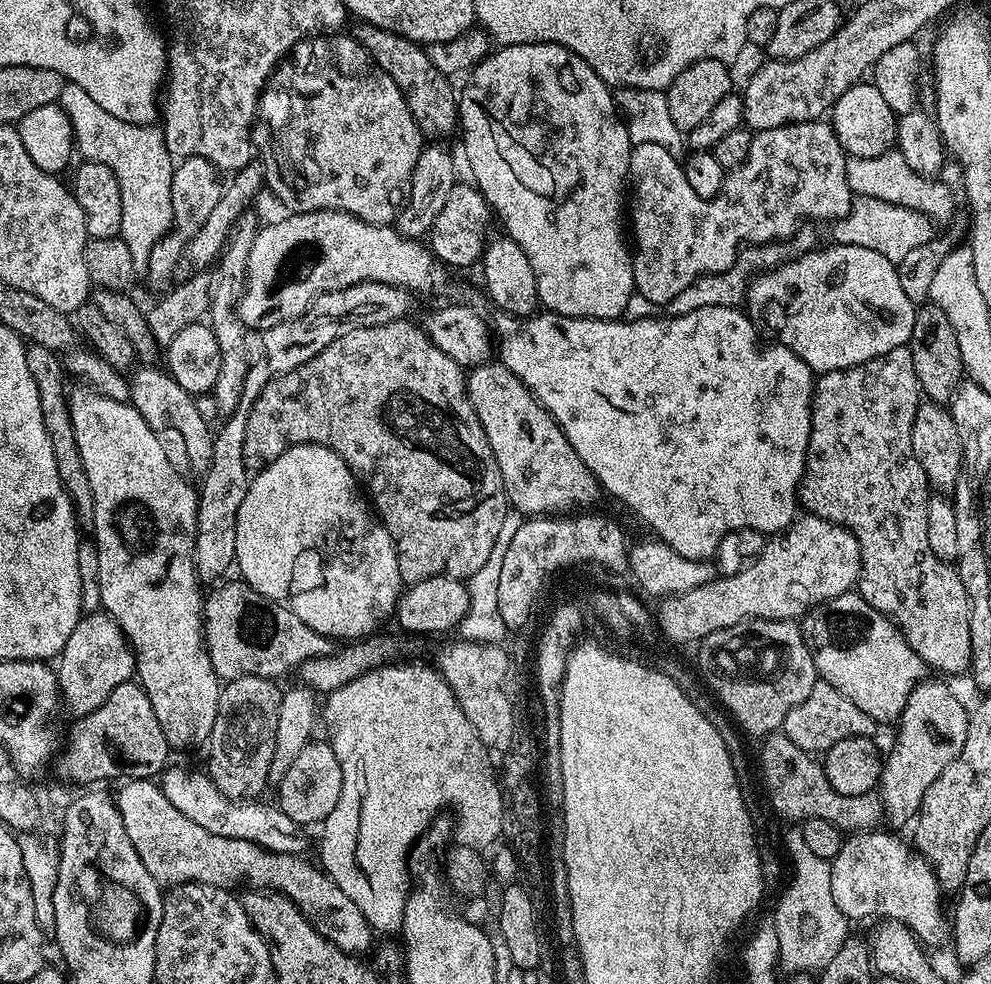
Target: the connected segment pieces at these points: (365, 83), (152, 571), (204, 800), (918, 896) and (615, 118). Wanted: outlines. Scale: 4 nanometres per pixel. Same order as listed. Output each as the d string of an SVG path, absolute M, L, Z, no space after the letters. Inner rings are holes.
M353 43L351 47L348 80L344 76L332 76L336 68L328 60L312 64L303 70L301 81L310 89L310 99L293 101L294 134L290 138L288 132L287 146L290 142L294 146L293 161L306 162L295 170L300 176L300 188L304 188L304 192L300 192L300 212L349 212L367 224L388 226L397 219L408 198L412 171L422 149L422 137L394 78L370 62L361 44ZM324 120L332 126L332 140L318 140L320 144L314 144L318 152L314 152L312 144L304 146L306 152L298 152L298 144L306 138L314 142L312 136L318 132L318 124L323 127Z
M87 386L73 387L68 397L70 406L70 418L74 422L75 437L78 438L78 452L82 454L82 466L86 466L86 478L90 478L90 490L94 490L94 514L90 531L94 535L94 543L98 554L98 578L101 584L101 602L103 611L107 612L116 622L125 640L132 645L136 653L136 676L138 683L145 694L150 698L150 706L154 706L154 715L158 717L158 723L162 725L162 734L166 734L166 742L169 749L196 748L207 745L210 734L214 730L214 718L218 714L218 698L222 681L216 675L214 666L208 657L208 649L204 647L204 601L205 597L200 596L202 581L196 575L196 559L194 558L194 542L196 541L196 519L198 518L198 492L187 480L189 477L174 463L165 441L155 430L138 414L131 403L123 404L114 402L114 398L106 398L100 392ZM184 620L192 624L184 632Z
M165 767L158 783L161 790L170 798L170 806L182 810L190 822L202 826L202 830L210 830L210 834L218 834L222 838L238 838L271 852L299 853L300 836L298 825L287 816L279 806L272 808L264 804L247 804L247 799L230 800L219 792L211 778L203 773L187 772L184 768Z
M891 831L857 832L849 835L844 841L842 850L831 860L830 891L834 894L834 906L842 910L842 914L853 921L860 920L863 916L876 916L885 920L897 920L906 925L912 935L921 945L940 944L950 936L950 920L944 917L944 908L940 905L942 889L936 876L932 873L923 856L917 854L911 847L908 848Z
M505 44L497 47L495 50L489 51L488 55L484 57L481 64L476 65L472 69L470 75L467 77L468 85L458 92L458 128L462 133L464 131L464 156L468 159L468 168L472 171L471 179L474 181L475 187L480 189L480 193L486 198L488 207L492 209L495 219L501 220L504 223L507 239L513 240L518 246L522 246L522 250L526 254L526 258L530 258L530 266L534 270L534 278L536 279L536 295L539 303L543 305L549 312L557 312L560 316L577 316L579 320L614 320L625 315L624 312L628 308L628 303L631 302L632 296L634 300L634 285L632 283L632 257L633 253L630 251L630 244L624 241L624 232L626 236L626 220L620 215L625 215L626 212L626 184L624 188L624 179L629 179L630 173L628 167L630 166L630 154L632 153L634 145L627 134L627 126L622 119L621 113L617 109L617 105L613 100L613 89L604 83L602 78L598 78L598 74L592 69L588 63L581 58L575 56L569 48L564 48L560 44Z

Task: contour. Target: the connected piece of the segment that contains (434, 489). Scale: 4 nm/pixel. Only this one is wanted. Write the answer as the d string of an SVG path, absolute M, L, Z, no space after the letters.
M401 318L394 322L386 322L382 326L350 330L350 334L342 334L342 338L330 342L330 346L326 346L310 362L298 366L292 372L287 372L285 376L269 380L248 412L244 461L250 470L259 470L267 461L276 460L287 448L293 448L296 444L321 444L323 448L337 452L352 469L352 475L357 481L362 482L374 505L377 517L396 544L398 570L405 585L417 584L435 576L467 581L468 577L478 574L478 569L485 564L486 558L490 558L494 542L498 542L502 521L510 510L508 495L502 482L502 470L498 470L498 462L494 458L494 450L490 450L490 442L482 430L482 422L478 414L474 414L474 406L468 397L465 369L461 368L458 362L454 362L450 354L444 354L442 350L438 350L438 346L434 346L434 342L419 323L411 324L412 322L411 319Z

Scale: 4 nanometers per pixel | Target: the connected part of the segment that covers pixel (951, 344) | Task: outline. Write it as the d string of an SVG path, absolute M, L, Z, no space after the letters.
M928 302L917 307L910 347L921 393L931 403L951 405L956 391L965 383L966 373L962 362L962 350L958 350L954 326L950 326L950 318L946 318L946 314L942 314L942 310L935 304Z

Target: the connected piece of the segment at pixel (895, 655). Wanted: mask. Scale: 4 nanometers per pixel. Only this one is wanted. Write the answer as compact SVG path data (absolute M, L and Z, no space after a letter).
M857 591L844 593L848 597L848 610L860 610L862 614L870 616L870 632L868 640L864 640L856 650L826 650L820 654L815 662L819 679L830 686L834 686L844 697L849 698L854 706L858 706L877 724L897 721L904 712L905 704L913 690L923 683L928 674L928 667L921 656L909 645L903 631L896 622L887 618L882 620L870 612L865 599Z

